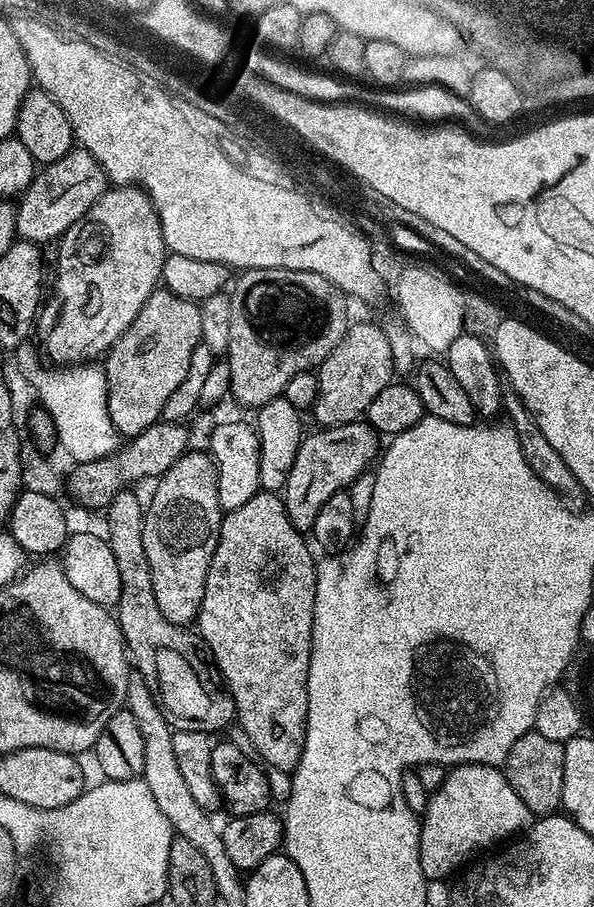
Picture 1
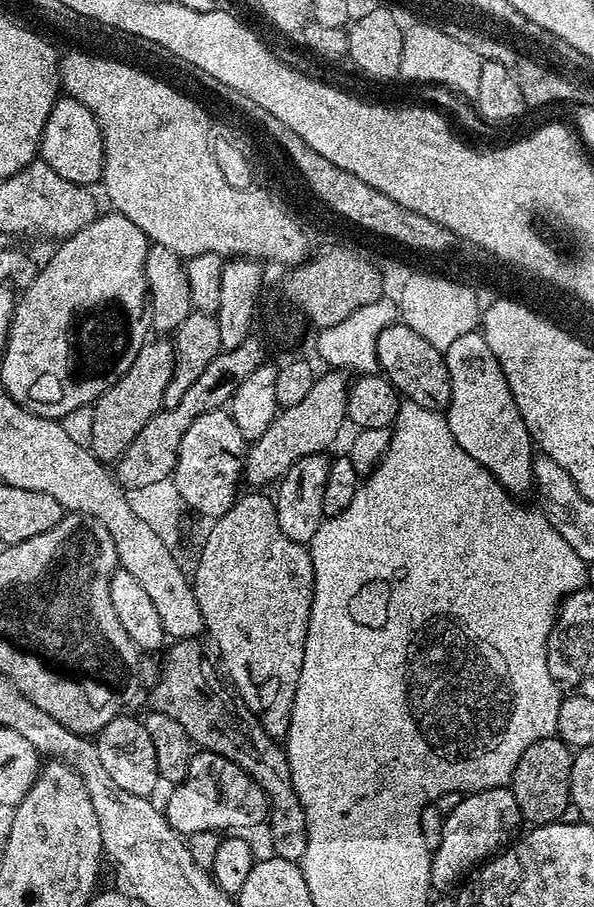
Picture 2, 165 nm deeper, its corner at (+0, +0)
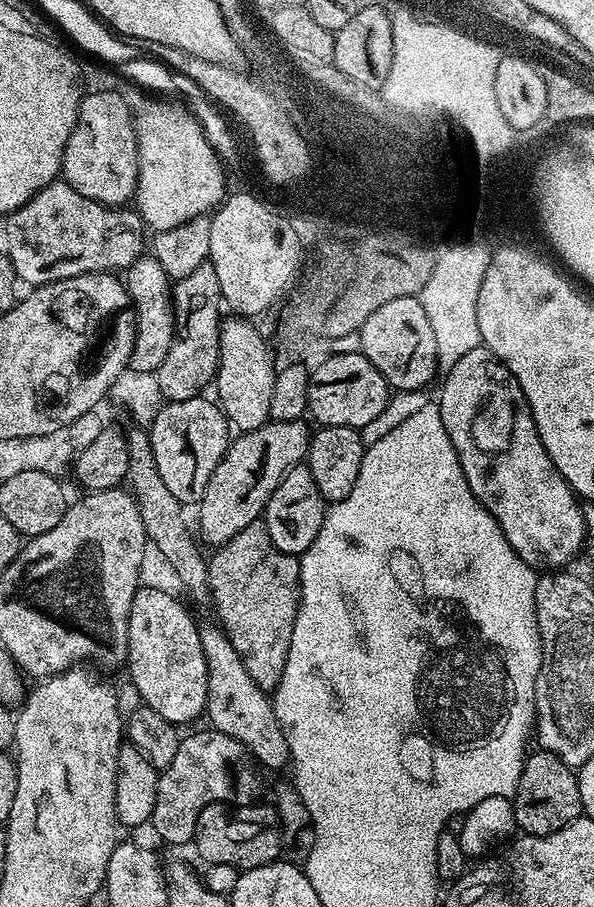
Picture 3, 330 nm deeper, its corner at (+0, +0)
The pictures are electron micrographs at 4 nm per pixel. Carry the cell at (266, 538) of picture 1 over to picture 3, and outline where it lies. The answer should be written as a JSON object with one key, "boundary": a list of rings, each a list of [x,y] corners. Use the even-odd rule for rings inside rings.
{"boundary":[[[257,522],[246,526],[230,542],[219,545],[210,556],[208,563],[209,590],[212,592],[211,607],[216,607],[219,627],[230,638],[234,650],[246,666],[246,674],[263,692],[276,691],[278,682],[286,670],[286,654],[290,654],[290,634],[294,634],[296,611],[300,609],[300,561],[295,556],[286,554],[270,542],[270,534],[263,523]]]}

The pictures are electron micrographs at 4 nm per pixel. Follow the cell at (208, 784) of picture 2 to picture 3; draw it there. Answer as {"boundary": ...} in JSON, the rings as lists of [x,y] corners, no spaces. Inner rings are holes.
{"boundary":[[[215,730],[185,735],[170,766],[159,773],[158,794],[154,798],[153,828],[168,844],[184,844],[196,834],[198,814],[211,804],[250,804],[257,799],[256,772],[248,751],[234,738]]]}

